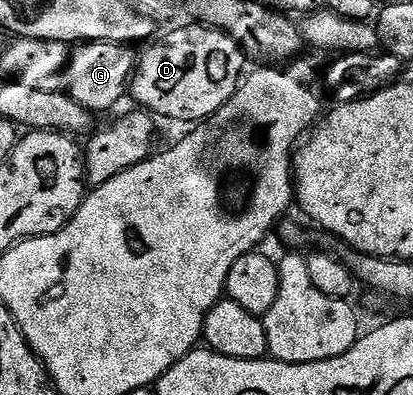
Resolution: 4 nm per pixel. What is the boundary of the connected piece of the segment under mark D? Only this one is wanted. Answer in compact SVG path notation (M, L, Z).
M190 26L194 27L178 27L168 32L137 56L128 95L141 110L159 120L183 119L194 125L216 114L238 92L238 84L244 78L242 66L247 66L248 60L241 45L230 35L214 27Z

